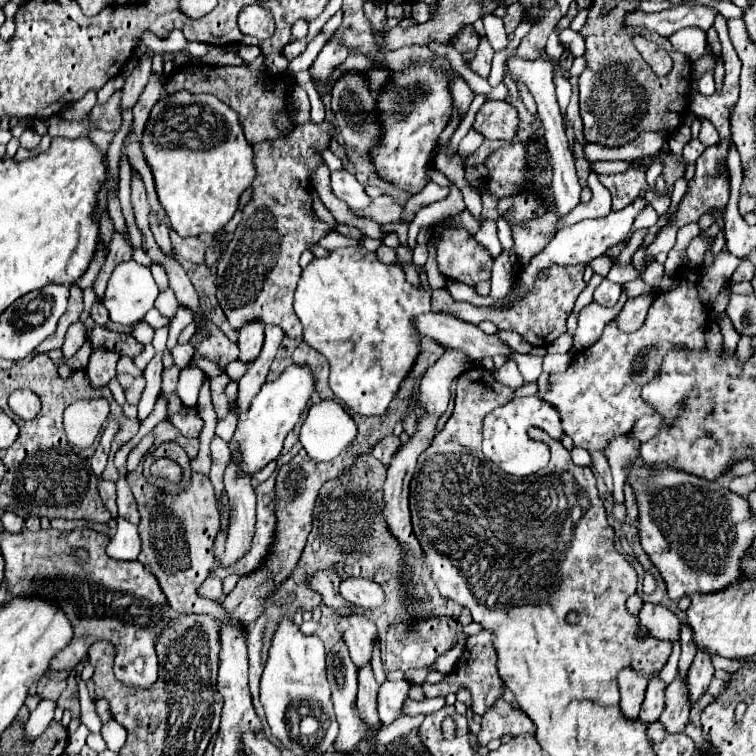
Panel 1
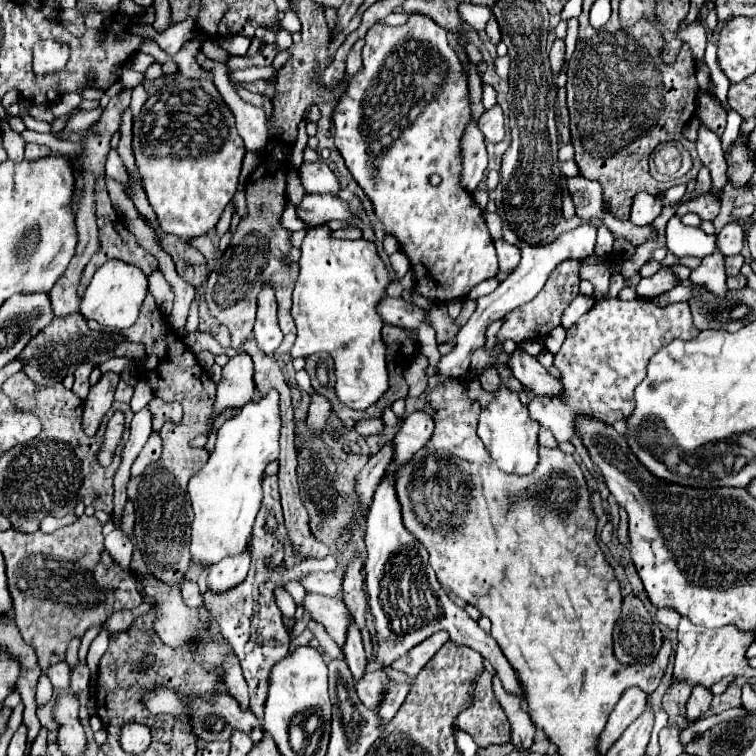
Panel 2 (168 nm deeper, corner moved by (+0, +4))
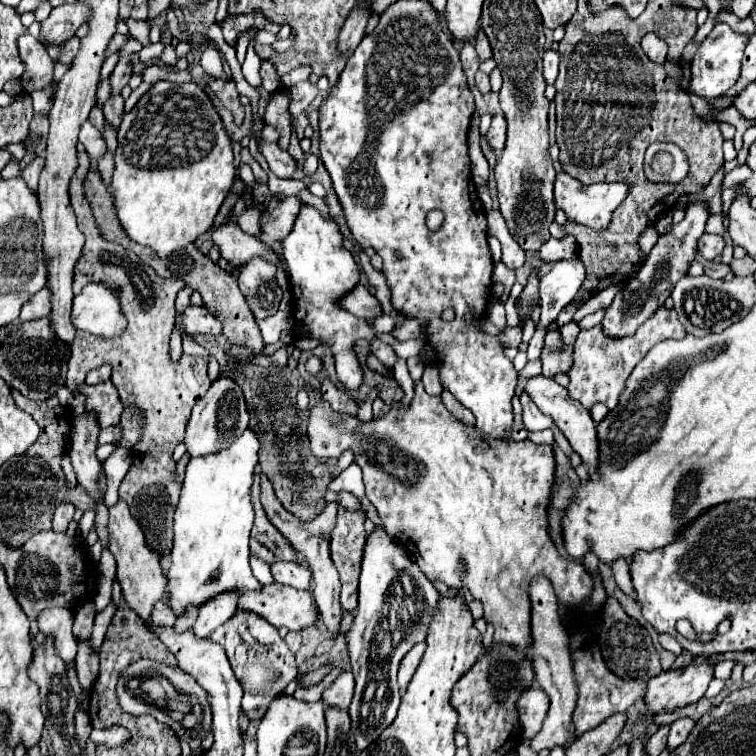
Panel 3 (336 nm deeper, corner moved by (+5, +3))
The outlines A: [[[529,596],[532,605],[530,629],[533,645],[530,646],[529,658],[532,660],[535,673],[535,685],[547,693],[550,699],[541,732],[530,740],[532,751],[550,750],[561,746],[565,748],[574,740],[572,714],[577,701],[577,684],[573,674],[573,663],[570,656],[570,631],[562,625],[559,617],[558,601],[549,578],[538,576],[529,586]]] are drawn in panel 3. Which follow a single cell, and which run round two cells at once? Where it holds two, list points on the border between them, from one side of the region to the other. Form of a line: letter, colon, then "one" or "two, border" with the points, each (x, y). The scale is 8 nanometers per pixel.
A: one

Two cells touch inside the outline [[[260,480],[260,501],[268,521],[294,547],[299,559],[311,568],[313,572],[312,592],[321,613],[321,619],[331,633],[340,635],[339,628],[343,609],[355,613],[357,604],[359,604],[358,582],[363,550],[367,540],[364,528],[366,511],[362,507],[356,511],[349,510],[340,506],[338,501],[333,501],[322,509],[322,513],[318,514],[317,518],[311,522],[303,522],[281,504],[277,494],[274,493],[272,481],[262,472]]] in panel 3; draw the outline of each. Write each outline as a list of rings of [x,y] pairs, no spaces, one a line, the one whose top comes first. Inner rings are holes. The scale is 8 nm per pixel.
[[[262,472],[260,474],[260,480],[260,501],[268,521],[271,522],[275,528],[278,529],[278,532],[282,533],[282,537],[285,537],[285,540],[289,541],[289,544],[294,547],[296,553],[298,553],[299,559],[301,559],[303,563],[308,564],[308,567],[311,568],[311,572],[313,572],[312,592],[317,602],[317,608],[321,613],[321,619],[323,619],[323,623],[325,623],[331,633],[340,635],[341,613],[343,613],[340,601],[341,581],[339,573],[330,556],[330,534],[333,534],[333,528],[336,526],[340,504],[338,501],[330,502],[326,508],[322,509],[322,513],[318,514],[317,518],[314,518],[311,522],[303,522],[281,504],[281,501],[277,498],[277,494],[274,493],[272,481]]]
[[[339,506],[336,526],[333,528],[333,534],[330,534],[330,556],[341,581],[340,601],[342,609],[353,613],[356,612],[357,604],[359,604],[358,582],[363,550],[367,540],[364,528],[364,521],[366,520],[365,512],[362,507],[355,511]]]

